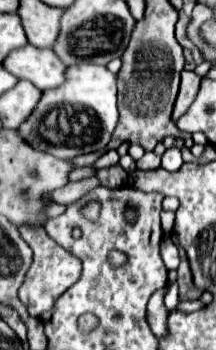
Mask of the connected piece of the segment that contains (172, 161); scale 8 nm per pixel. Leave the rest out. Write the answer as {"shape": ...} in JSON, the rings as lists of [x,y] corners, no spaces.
{"shape":[[[168,148],[162,154],[162,168],[168,172],[176,172],[182,166],[182,154],[180,148]]]}

